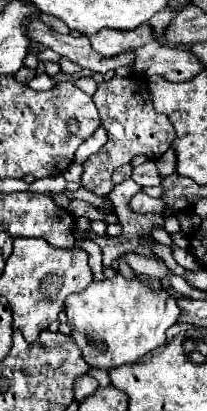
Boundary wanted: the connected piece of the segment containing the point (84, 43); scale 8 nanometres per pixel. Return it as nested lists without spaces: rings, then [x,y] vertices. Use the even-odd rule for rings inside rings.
[[[32,21],[26,25],[28,33],[34,41],[42,43],[44,47],[56,51],[62,57],[68,57],[70,61],[78,63],[80,67],[90,69],[92,73],[106,73],[106,71],[114,71],[118,67],[128,67],[134,63],[134,53],[120,53],[118,57],[102,57],[100,53],[96,53],[90,47],[90,41],[86,35],[80,37],[72,37],[72,35],[60,35],[56,31],[52,31],[50,27],[46,27],[42,21]]]

